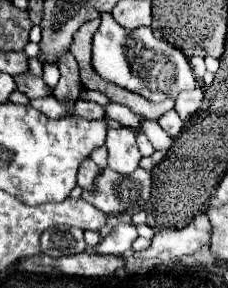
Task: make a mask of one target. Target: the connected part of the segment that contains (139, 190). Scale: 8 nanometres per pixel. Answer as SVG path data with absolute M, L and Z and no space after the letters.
M108 167L98 177L96 189L84 193L84 199L104 213L120 213L132 207L144 207L152 195L152 175L138 167L132 175L120 175Z

